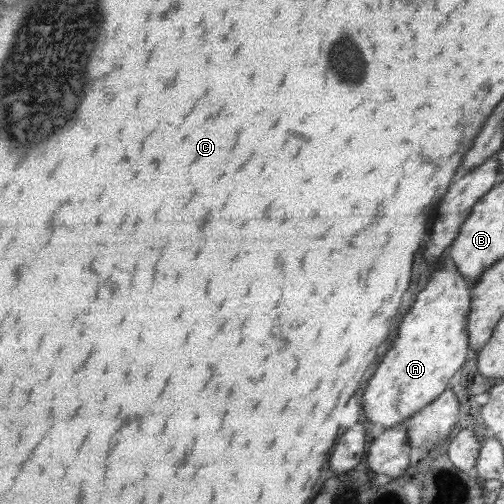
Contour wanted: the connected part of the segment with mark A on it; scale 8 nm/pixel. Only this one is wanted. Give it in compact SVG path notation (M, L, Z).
M441 268L431 274L425 288L417 293L417 298L403 316L403 322L399 324L399 332L397 332L397 338L393 340L393 346L385 352L381 364L378 364L364 388L365 392L361 394L361 410L367 422L379 424L383 430L387 430L429 405L429 402L432 402L449 386L447 380L460 370L467 354L466 318L471 299L469 292L470 285L457 273L457 268L452 270Z

